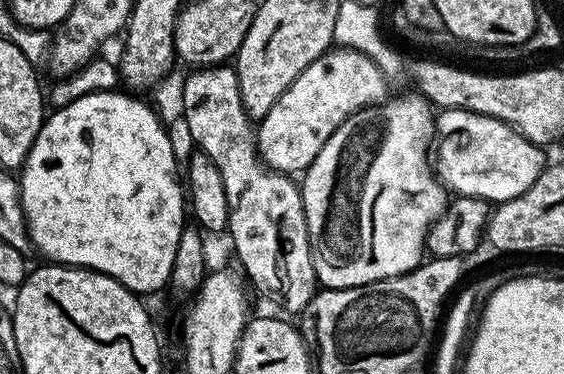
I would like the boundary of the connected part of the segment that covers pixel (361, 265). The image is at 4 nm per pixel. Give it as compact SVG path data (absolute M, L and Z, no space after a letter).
M420 95L413 97L399 97L386 100L380 105L374 105L367 109L358 109L352 113L339 128L327 139L327 143L319 151L319 155L310 164L309 168L303 174L303 180L300 182L301 202L305 208L305 218L309 228L309 248L313 254L313 266L317 272L317 280L327 289L346 289L347 287L359 287L367 283L382 281L388 277L398 277L404 273L409 273L422 264L422 253L427 247L427 236L429 226L445 212L447 204L446 186L442 185L440 180L431 170L431 161L425 158L425 152L430 152L431 142L435 137L435 113L428 101Z

